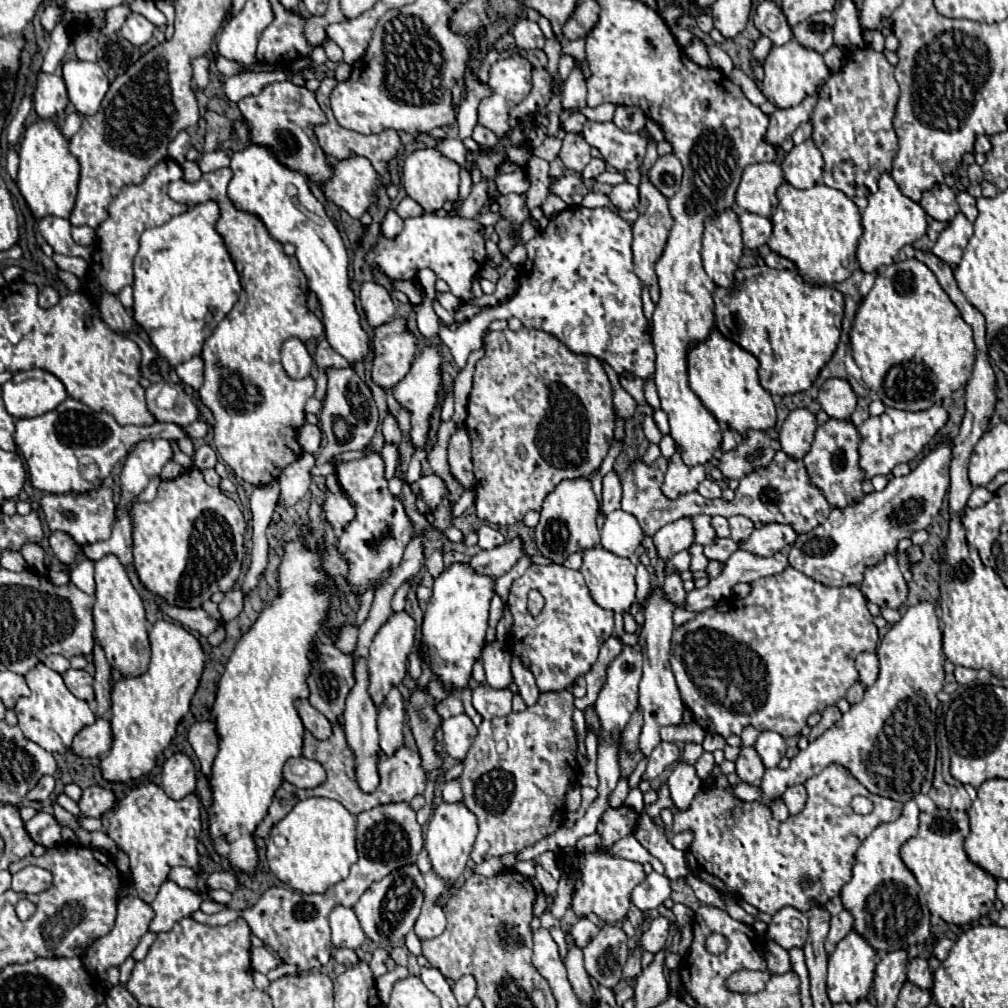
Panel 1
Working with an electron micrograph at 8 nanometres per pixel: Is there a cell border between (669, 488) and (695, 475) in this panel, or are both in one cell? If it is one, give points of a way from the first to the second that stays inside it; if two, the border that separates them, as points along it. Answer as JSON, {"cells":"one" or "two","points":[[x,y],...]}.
{"cells":"one","points":[[682,482]]}

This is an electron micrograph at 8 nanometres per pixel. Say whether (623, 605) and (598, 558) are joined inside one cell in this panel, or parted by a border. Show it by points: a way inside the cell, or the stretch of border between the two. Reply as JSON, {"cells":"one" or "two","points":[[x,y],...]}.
{"cells":"one","points":[[622,596],[613,582]]}

